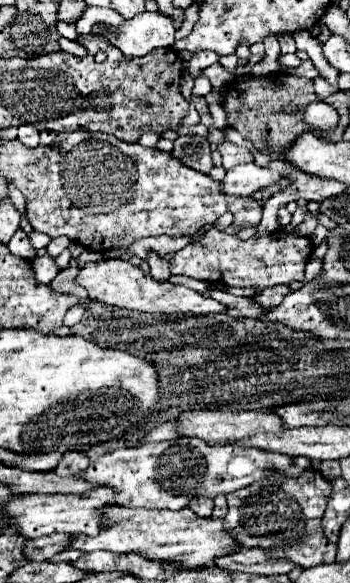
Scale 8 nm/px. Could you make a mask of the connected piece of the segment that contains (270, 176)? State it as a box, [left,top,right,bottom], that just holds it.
[221,159,295,197]

